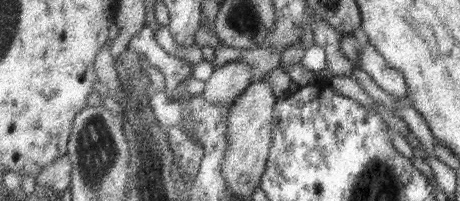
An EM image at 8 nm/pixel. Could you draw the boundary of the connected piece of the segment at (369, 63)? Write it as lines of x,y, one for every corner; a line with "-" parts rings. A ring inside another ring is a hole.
368,42
364,43
362,46
362,52
360,52
360,65
366,73
370,73
374,78
374,81
385,89
390,95
396,99
408,97
410,90
407,87
407,81
402,73
398,69
394,69
388,61
387,58

